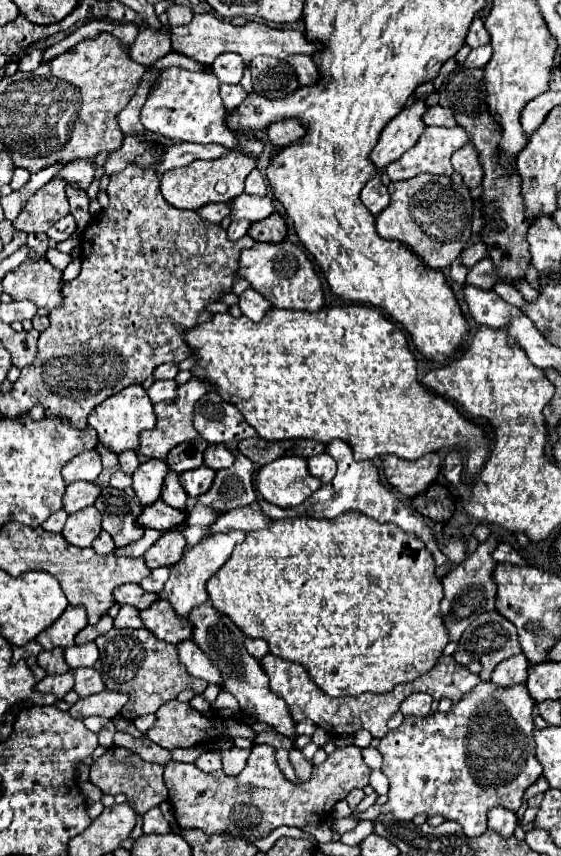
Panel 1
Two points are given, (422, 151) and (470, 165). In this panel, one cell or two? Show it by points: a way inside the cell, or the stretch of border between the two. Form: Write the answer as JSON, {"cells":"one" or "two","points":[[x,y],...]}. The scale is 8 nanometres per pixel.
{"cells":"two","points":[[455,171],[454,166],[451,162],[452,155],[456,151],[458,151],[458,149],[465,147],[468,143],[471,142]]}

